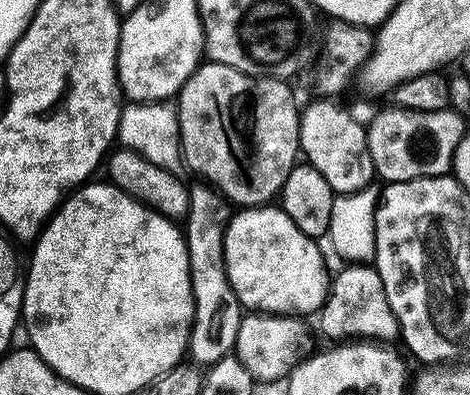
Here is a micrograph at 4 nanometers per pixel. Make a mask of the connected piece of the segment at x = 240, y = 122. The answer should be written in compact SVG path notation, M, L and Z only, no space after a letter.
M210 60L195 67L195 70L185 80L185 84L177 95L177 109L179 111L179 147L183 150L183 165L196 174L196 179L202 180L208 187L214 188L228 203L239 208L254 208L274 203L282 195L285 180L289 180L289 172L297 165L301 158L299 144L299 115L300 107L295 107L295 98L286 81L273 78L254 78L245 72L237 72L237 68L229 68L229 64L221 64Z

